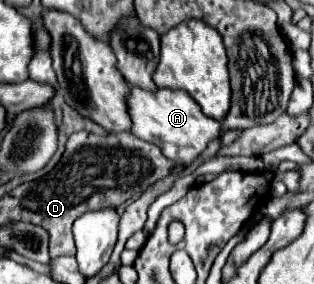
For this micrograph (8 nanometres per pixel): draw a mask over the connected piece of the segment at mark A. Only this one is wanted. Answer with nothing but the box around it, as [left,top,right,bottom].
[128,88,222,166]

